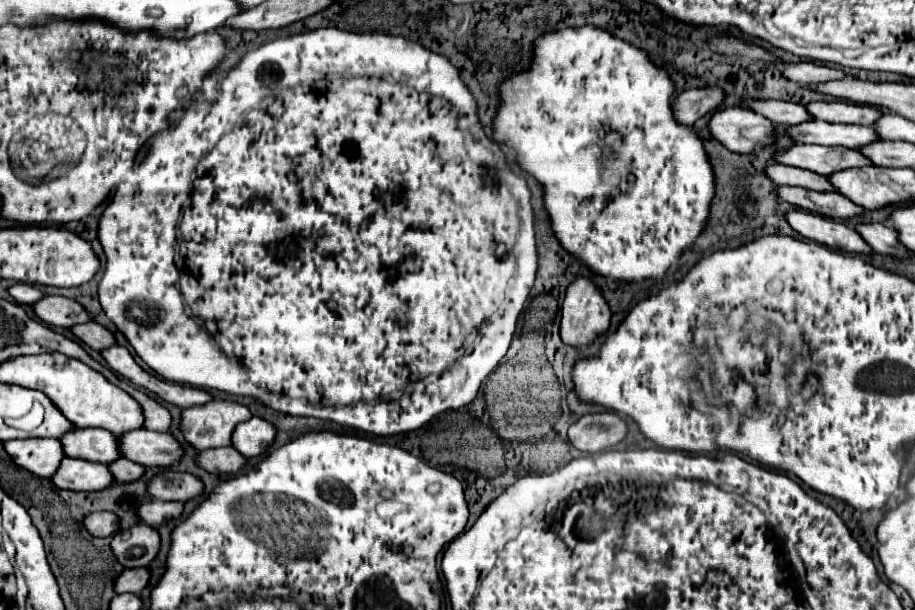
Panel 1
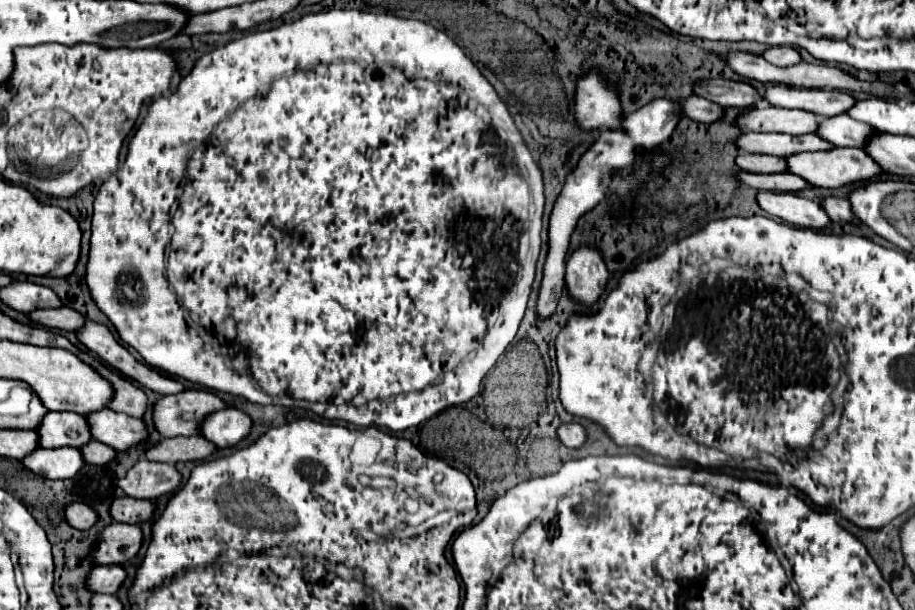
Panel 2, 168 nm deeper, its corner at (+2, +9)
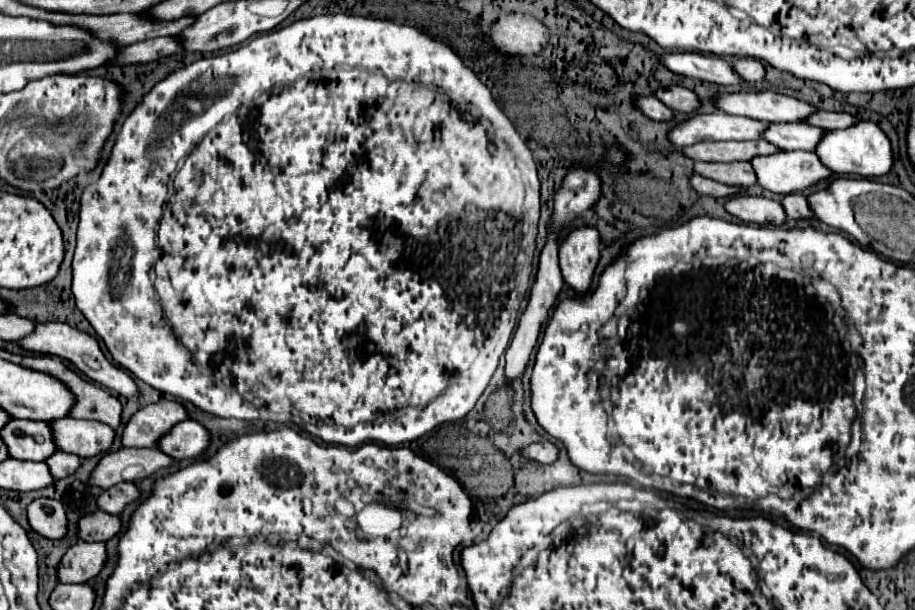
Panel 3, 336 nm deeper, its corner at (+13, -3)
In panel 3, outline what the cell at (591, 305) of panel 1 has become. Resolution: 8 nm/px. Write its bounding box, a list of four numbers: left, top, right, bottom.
[560,227,600,293]

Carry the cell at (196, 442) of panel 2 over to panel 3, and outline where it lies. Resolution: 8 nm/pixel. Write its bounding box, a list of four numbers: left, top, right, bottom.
[88,447,172,489]

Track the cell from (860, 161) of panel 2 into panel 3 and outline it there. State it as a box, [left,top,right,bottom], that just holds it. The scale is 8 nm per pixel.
[750,151,832,195]

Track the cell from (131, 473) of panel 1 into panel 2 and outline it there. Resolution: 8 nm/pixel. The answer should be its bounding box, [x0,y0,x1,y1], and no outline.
[81,441,117,465]

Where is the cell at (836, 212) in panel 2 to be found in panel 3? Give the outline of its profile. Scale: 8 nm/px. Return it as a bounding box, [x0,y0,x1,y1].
[780,193,812,219]

